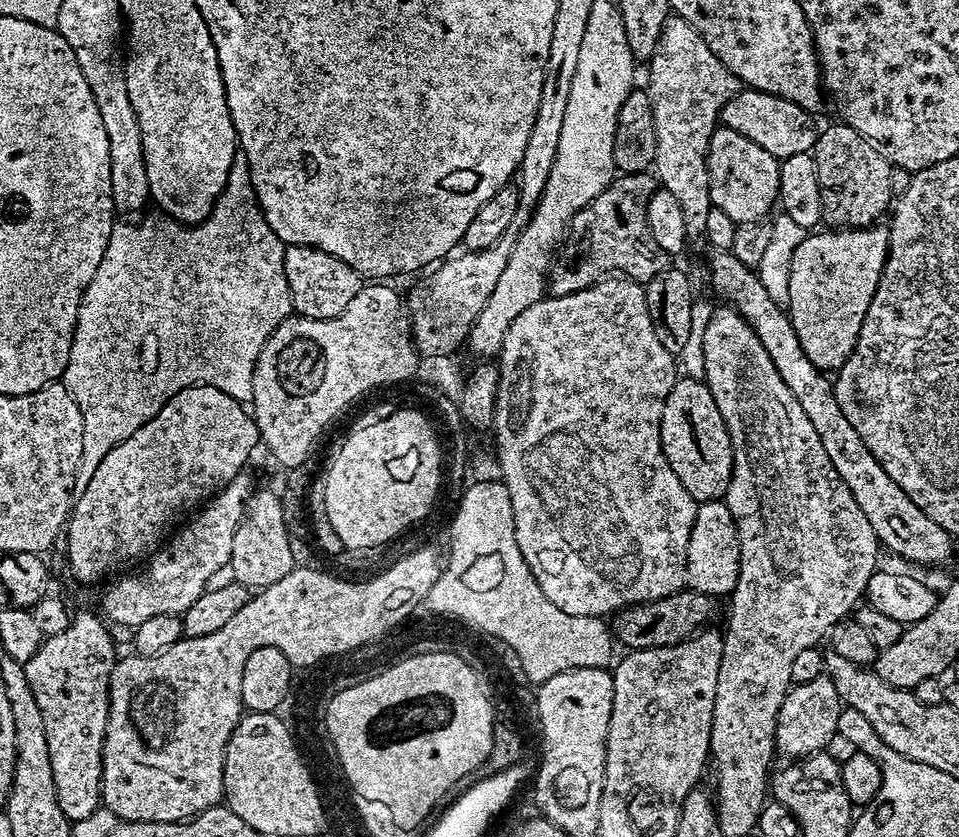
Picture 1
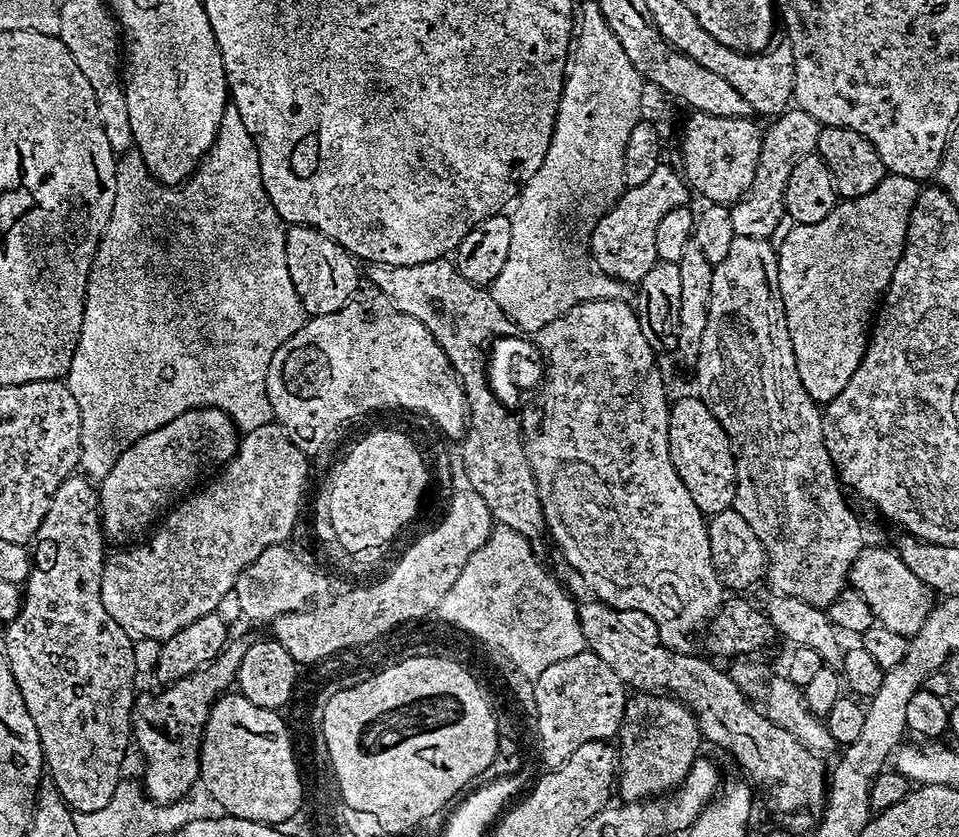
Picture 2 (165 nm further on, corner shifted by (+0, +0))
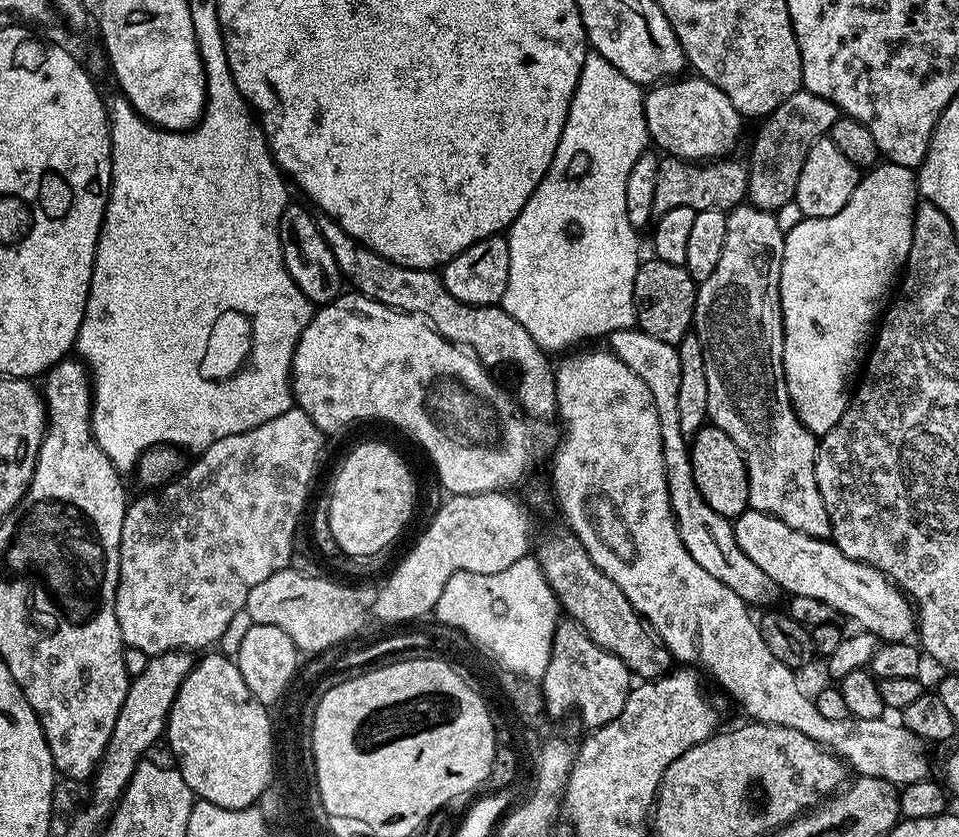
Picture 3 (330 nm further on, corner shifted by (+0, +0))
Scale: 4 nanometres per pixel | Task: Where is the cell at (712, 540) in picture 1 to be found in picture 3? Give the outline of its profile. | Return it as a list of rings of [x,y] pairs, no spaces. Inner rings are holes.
[[[751,510],[735,517],[732,529],[734,538],[738,538],[738,546],[742,550],[742,554],[746,554],[746,558],[752,559],[765,574],[770,574],[770,578],[774,578],[777,589],[784,591],[785,588],[792,596],[818,598],[822,602],[826,602],[826,606],[830,606],[833,613],[840,615],[841,612],[842,615],[857,620],[860,623],[857,625],[863,631],[873,632],[884,642],[907,641],[911,637],[911,632],[913,635],[917,631],[918,621],[912,601],[874,566],[863,564],[854,558],[846,558],[846,554],[842,554],[842,550],[838,550],[838,546],[832,543],[831,539],[819,540],[808,534],[802,534],[770,514]]]

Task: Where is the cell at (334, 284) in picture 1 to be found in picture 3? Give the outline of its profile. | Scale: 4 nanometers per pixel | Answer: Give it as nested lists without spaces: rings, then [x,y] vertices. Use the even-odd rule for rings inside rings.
[[[296,202],[289,203],[280,219],[280,245],[290,278],[294,278],[298,290],[302,290],[302,294],[313,305],[330,304],[340,297],[343,289],[340,287],[345,287],[346,281],[340,275],[338,262],[334,262],[334,254],[330,254],[330,246],[326,246],[326,238],[322,238],[318,230],[316,216]]]

